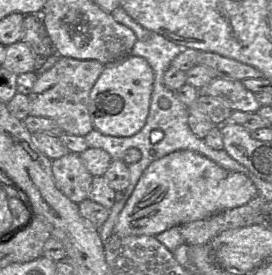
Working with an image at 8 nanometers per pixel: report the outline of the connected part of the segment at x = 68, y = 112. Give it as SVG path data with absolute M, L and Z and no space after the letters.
M60 57L50 69L38 74L28 95L29 115L52 119L66 134L84 137L94 128L89 114L90 91L104 67L97 60Z

